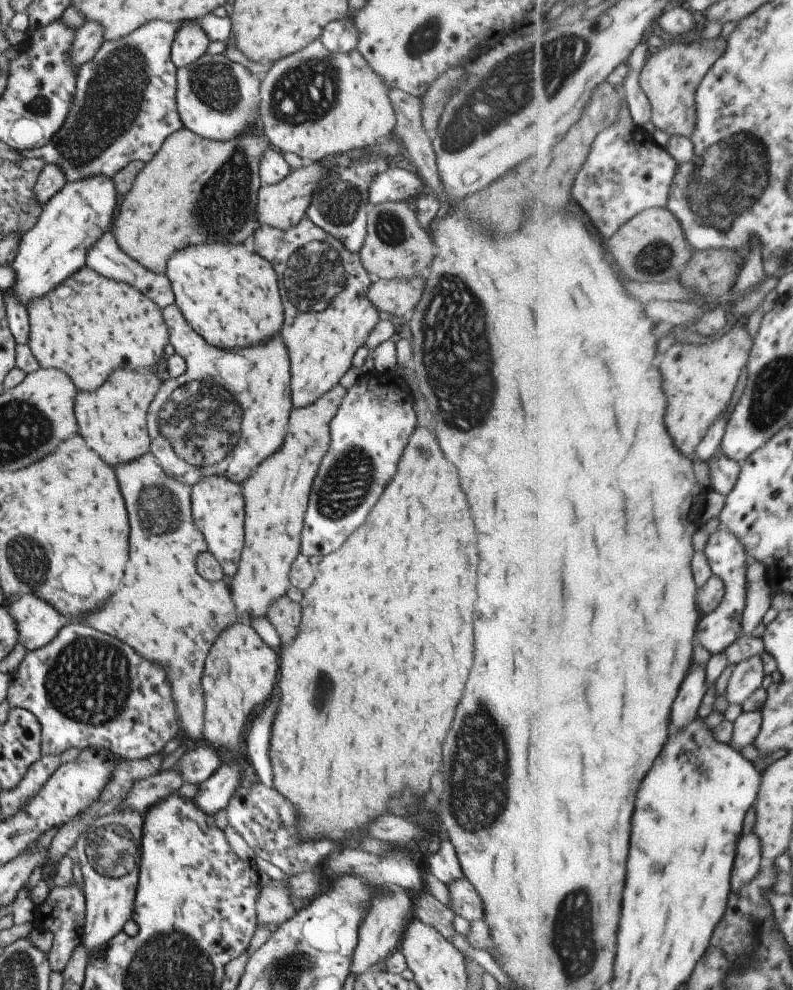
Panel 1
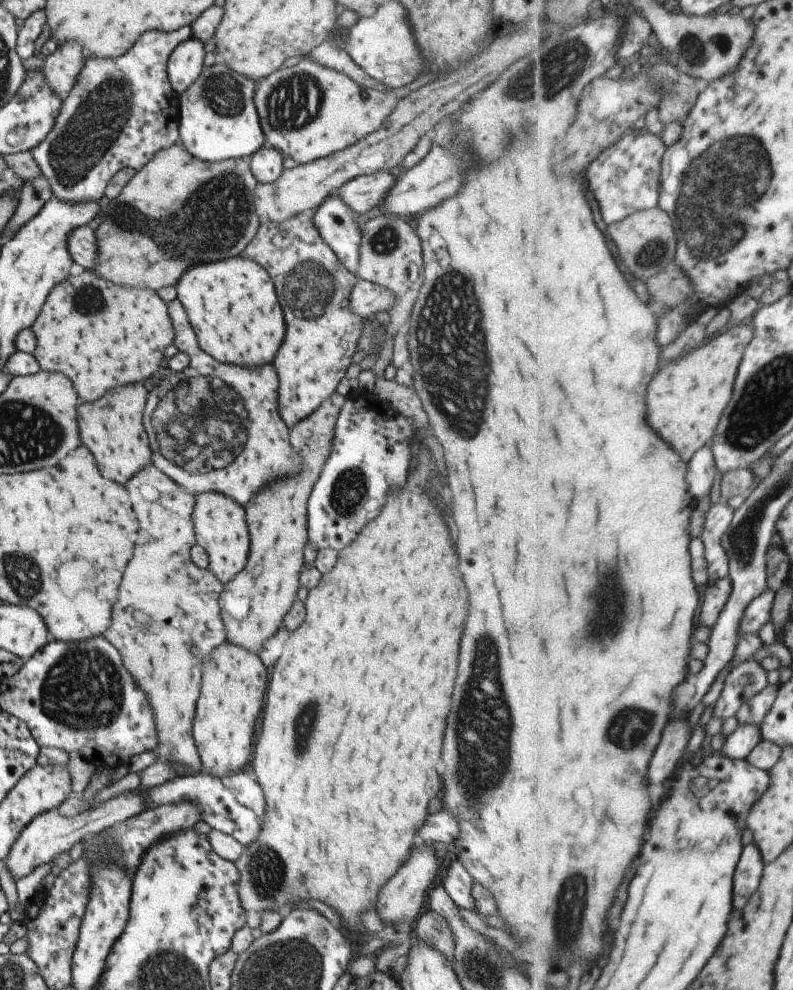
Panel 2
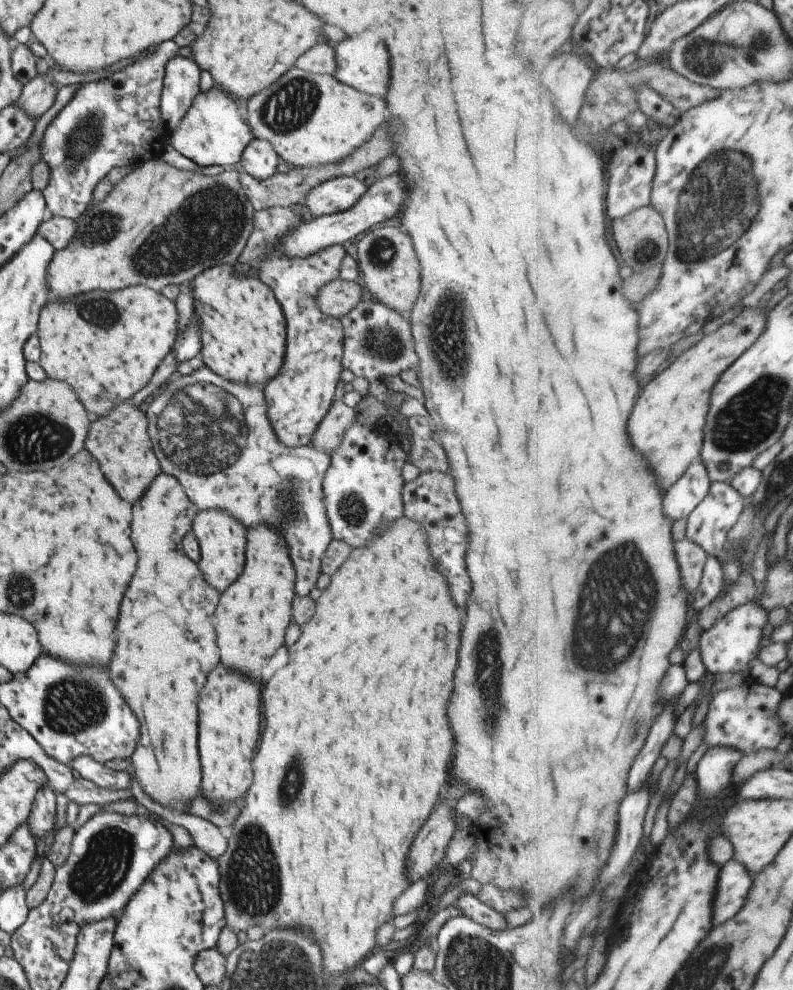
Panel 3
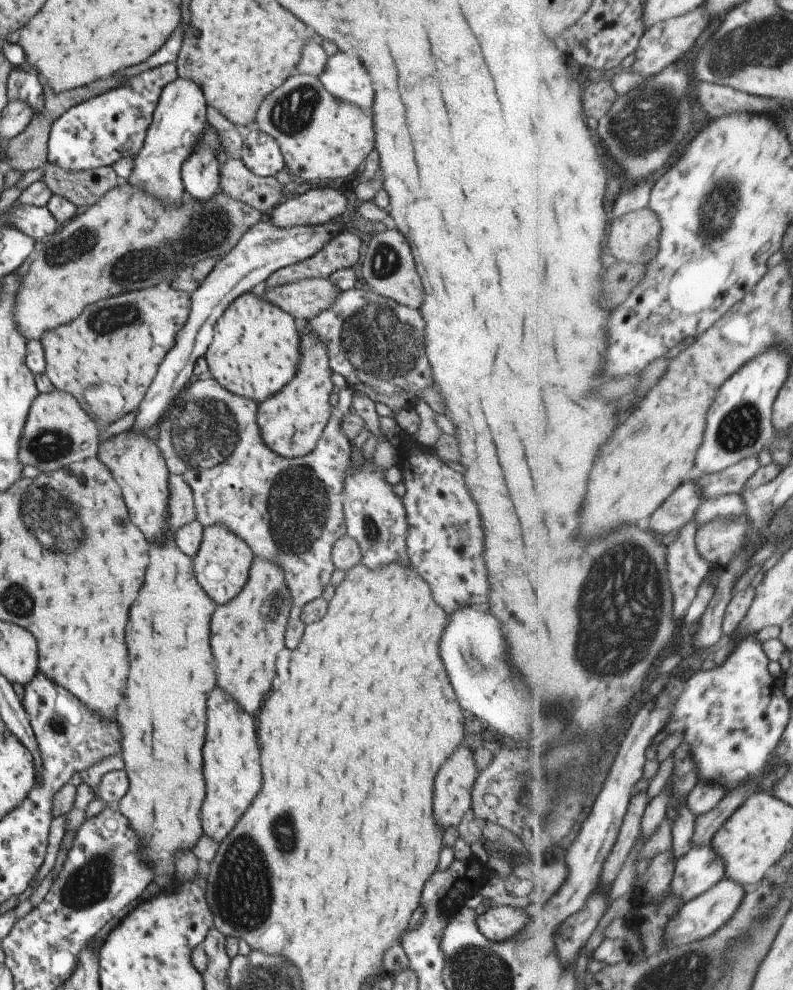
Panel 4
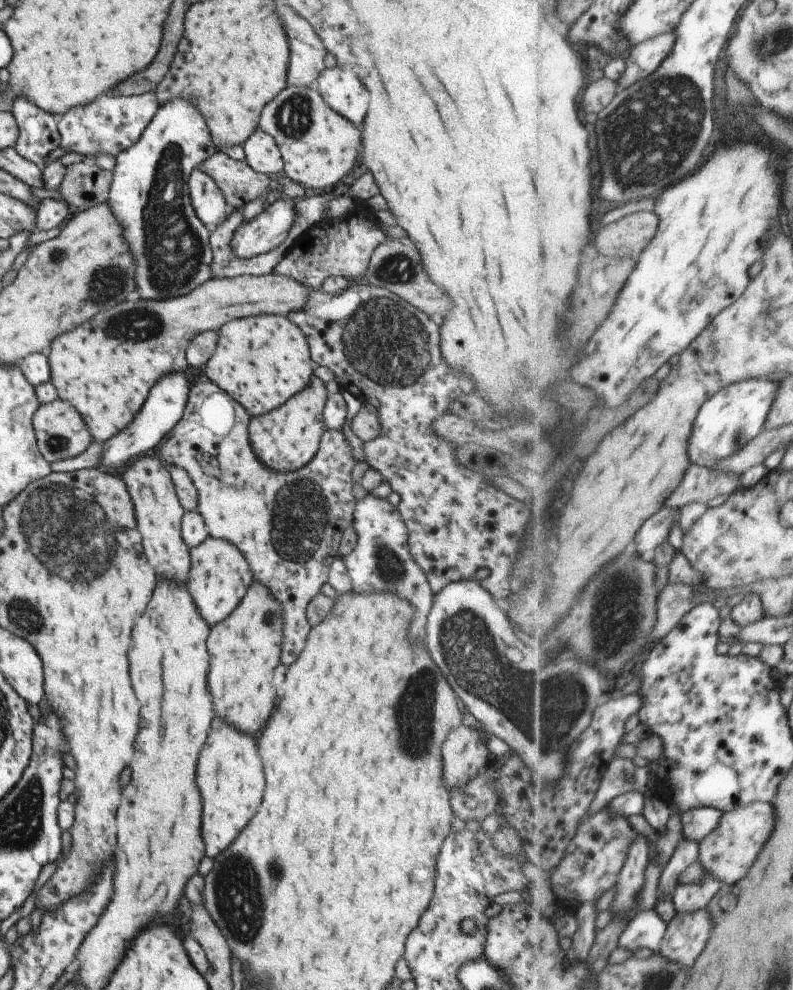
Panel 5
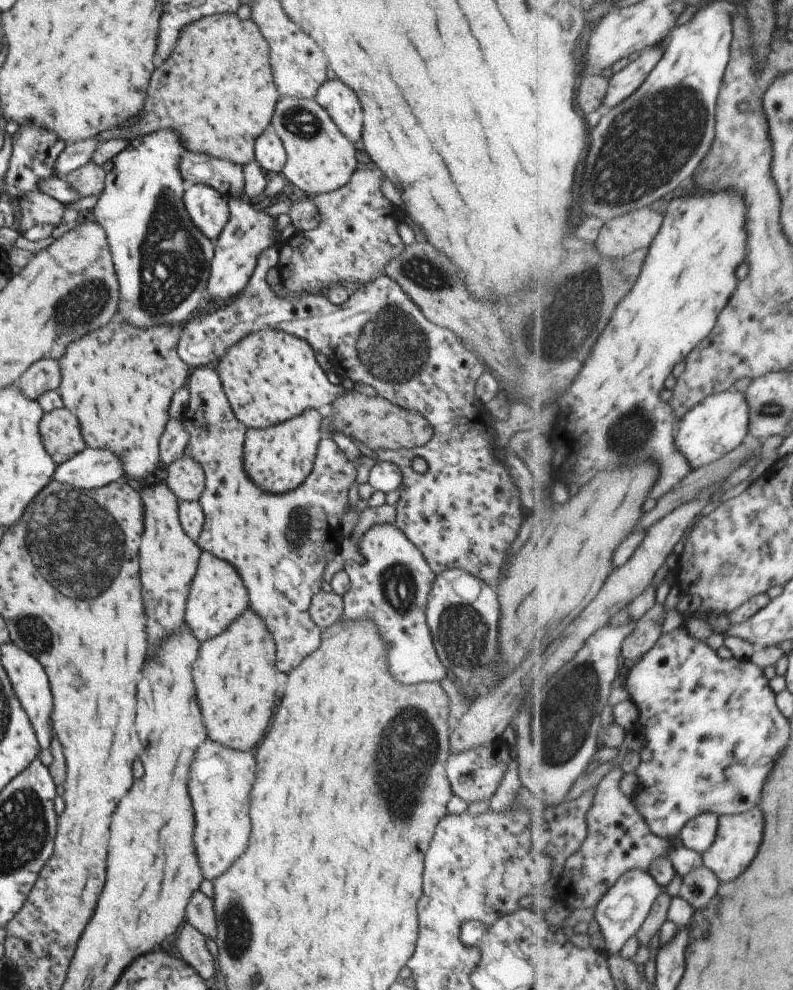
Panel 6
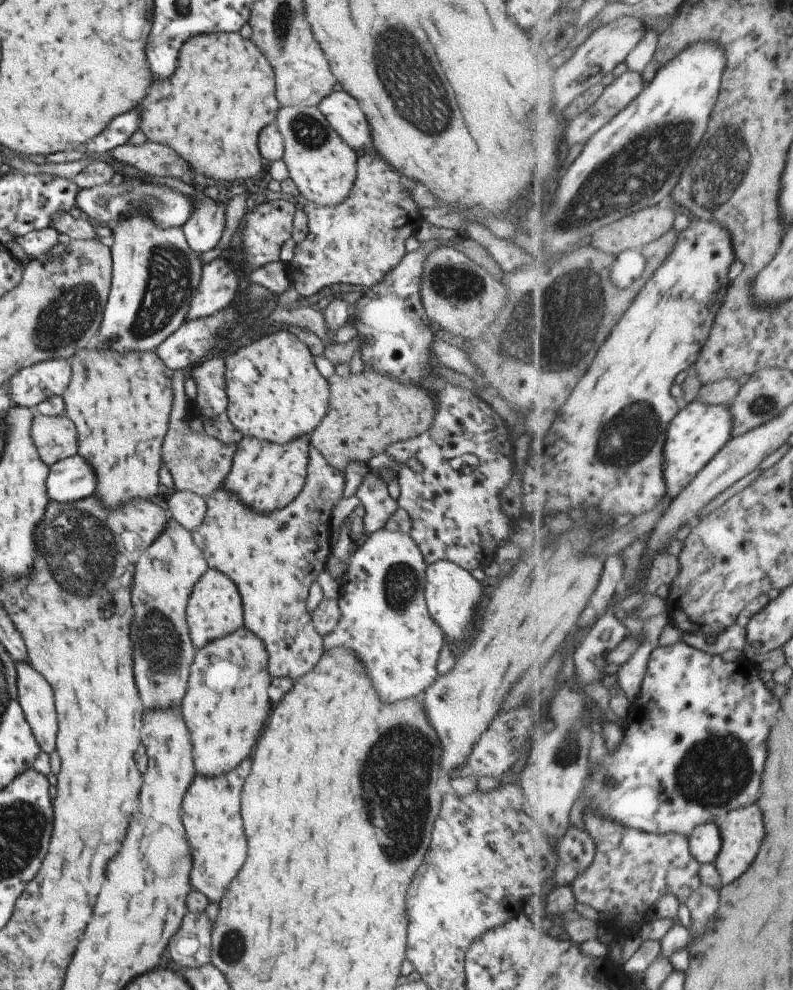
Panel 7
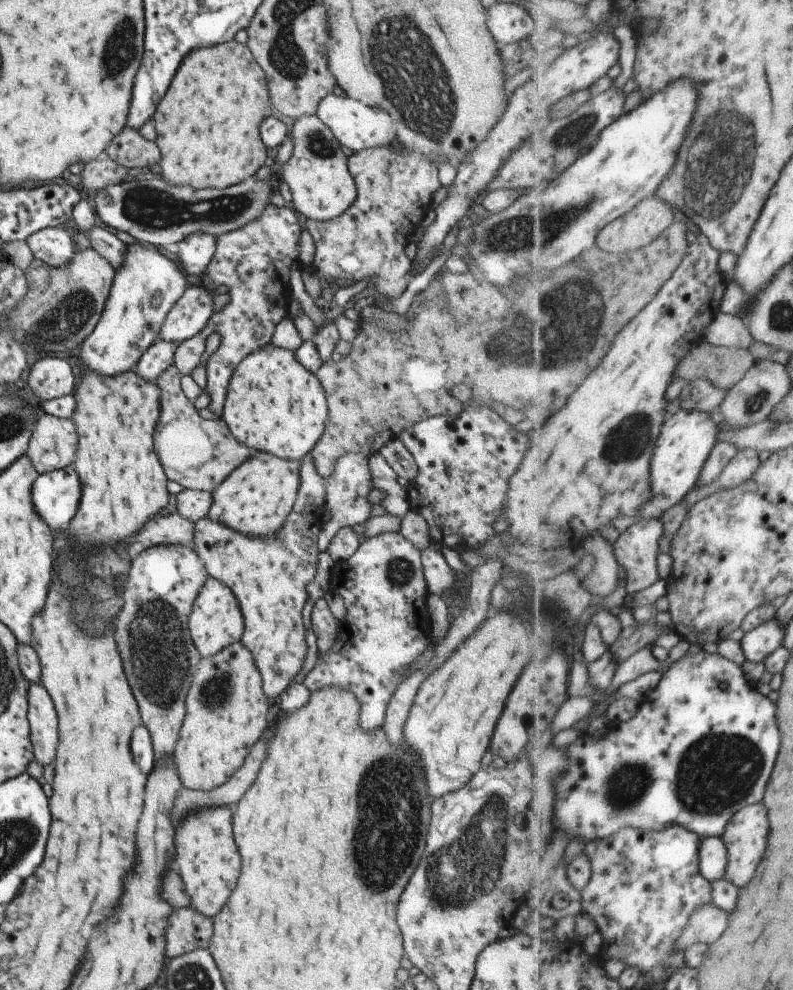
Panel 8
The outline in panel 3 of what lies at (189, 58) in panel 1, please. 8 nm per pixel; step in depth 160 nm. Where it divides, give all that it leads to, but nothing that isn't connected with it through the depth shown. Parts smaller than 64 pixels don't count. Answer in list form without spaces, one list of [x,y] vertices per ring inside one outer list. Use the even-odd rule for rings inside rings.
[[[187,53],[170,58],[164,66],[160,92],[160,117],[171,134],[200,91],[200,68]]]

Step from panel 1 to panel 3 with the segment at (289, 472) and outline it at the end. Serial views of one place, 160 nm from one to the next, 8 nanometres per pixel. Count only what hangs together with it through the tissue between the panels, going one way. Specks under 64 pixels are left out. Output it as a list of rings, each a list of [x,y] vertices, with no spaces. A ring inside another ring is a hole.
[[[333,400],[325,416],[313,430],[308,445],[318,451],[330,453],[338,444],[345,429],[355,418],[354,409],[347,407],[342,401]],[[251,525],[245,528],[246,543],[244,550],[244,565],[239,576],[220,592],[217,608],[215,608],[215,634],[217,634],[217,648],[219,648],[219,662],[227,668],[239,670],[251,678],[263,683],[261,676],[265,662],[273,652],[283,644],[285,628],[290,623],[292,615],[292,598],[294,591],[294,570],[288,555],[288,546],[284,538],[276,533],[271,525]]]

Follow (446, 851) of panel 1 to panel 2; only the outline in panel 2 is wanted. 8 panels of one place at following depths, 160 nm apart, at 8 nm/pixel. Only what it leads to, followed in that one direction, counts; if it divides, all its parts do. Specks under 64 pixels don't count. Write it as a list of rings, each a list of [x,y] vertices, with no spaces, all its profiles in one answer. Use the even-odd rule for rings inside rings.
[[[452,861],[445,872],[445,877],[436,881],[444,888],[457,908],[474,911],[473,898],[470,895],[470,888],[474,882],[459,861]]]

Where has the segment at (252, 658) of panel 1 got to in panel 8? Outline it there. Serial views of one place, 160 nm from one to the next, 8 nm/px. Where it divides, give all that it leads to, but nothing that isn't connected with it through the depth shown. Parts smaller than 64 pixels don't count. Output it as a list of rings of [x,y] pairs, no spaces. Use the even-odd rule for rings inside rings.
[[[231,805],[201,807],[187,813],[174,830],[176,855],[173,867],[189,895],[189,907],[193,907],[207,918],[213,918],[219,912],[219,908],[225,904],[239,876],[241,860],[239,860],[239,854],[233,842],[231,822]]]

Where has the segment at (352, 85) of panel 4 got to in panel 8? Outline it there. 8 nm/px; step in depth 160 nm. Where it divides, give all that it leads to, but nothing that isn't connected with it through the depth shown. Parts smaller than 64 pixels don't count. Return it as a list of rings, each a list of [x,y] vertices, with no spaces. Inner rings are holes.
[[[331,93],[324,96],[316,108],[315,116],[332,132],[335,140],[347,153],[354,153],[363,149],[377,149],[387,146],[396,138],[395,128],[387,114],[375,112],[359,100],[335,96]]]

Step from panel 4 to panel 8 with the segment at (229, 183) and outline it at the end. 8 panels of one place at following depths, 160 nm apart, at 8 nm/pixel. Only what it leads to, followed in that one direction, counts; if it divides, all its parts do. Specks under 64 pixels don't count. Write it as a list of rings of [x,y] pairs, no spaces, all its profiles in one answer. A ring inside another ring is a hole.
[[[126,125],[110,140],[104,156],[124,169],[148,170],[159,162],[159,150],[154,142],[148,141]]]

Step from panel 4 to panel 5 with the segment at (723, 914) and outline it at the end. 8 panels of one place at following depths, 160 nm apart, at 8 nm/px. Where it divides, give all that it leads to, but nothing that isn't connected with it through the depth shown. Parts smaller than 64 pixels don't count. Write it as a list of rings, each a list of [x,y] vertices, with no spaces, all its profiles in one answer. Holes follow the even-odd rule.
[[[707,907],[693,913],[677,913],[668,923],[660,953],[678,965],[693,966],[709,942],[711,930],[713,918]]]

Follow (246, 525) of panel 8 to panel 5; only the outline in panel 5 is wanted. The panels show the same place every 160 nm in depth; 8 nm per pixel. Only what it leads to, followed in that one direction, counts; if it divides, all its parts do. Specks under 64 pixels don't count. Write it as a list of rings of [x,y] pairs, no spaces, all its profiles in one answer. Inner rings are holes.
[[[312,376],[312,381],[298,390],[287,401],[259,417],[250,417],[247,432],[248,439],[262,465],[270,469],[287,472],[300,469],[313,458],[326,426],[322,417],[322,408],[328,392],[324,382]]]

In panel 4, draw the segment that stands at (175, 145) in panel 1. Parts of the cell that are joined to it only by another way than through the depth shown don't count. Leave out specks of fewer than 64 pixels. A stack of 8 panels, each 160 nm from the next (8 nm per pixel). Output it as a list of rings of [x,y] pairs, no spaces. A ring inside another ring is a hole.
[[[126,181],[110,188],[95,204],[81,214],[71,217],[59,229],[41,242],[27,268],[20,290],[16,294],[14,325],[29,340],[40,336],[56,326],[72,321],[88,304],[115,296],[122,292],[138,291],[158,285],[169,279],[176,271],[189,273],[201,260],[224,257],[237,241],[264,214],[244,202],[228,197],[220,189],[208,201],[198,201],[185,194],[180,205],[162,205],[157,199],[134,189]]]

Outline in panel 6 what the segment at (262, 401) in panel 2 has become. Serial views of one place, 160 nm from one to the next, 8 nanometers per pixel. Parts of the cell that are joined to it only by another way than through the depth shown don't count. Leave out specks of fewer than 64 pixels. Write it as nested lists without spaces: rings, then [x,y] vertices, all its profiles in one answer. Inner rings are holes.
[[[198,367],[188,375],[185,387],[188,389],[188,403],[184,410],[181,422],[185,432],[187,432],[188,440],[183,451],[183,456],[189,457],[192,461],[197,463],[204,474],[204,487],[201,496],[198,498],[199,506],[202,508],[204,514],[204,523],[198,539],[195,541],[197,546],[203,551],[214,554],[215,557],[220,558],[222,561],[228,562],[237,571],[241,577],[245,590],[247,591],[248,607],[257,613],[262,621],[265,623],[266,629],[271,633],[275,645],[275,668],[279,672],[288,673],[293,670],[308,654],[311,654],[320,643],[320,628],[313,624],[313,621],[308,615],[308,606],[311,597],[320,590],[321,574],[326,564],[339,552],[340,539],[339,536],[339,519],[347,510],[349,504],[347,503],[347,490],[349,485],[355,478],[354,464],[339,450],[339,447],[333,442],[333,439],[327,433],[321,433],[320,439],[316,448],[314,461],[312,464],[311,472],[303,479],[303,482],[294,489],[288,490],[281,494],[267,493],[254,485],[246,476],[244,466],[242,465],[242,446],[244,443],[244,434],[246,433],[246,426],[239,422],[232,413],[229,401],[221,388],[217,373],[215,370],[207,367]]]

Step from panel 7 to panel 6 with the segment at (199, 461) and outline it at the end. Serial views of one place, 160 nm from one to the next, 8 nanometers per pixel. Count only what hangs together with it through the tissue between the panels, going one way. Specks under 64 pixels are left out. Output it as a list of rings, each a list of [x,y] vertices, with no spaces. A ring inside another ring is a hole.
[[[182,456],[167,465],[166,472],[166,485],[179,503],[198,500],[204,487],[204,474],[197,463]]]

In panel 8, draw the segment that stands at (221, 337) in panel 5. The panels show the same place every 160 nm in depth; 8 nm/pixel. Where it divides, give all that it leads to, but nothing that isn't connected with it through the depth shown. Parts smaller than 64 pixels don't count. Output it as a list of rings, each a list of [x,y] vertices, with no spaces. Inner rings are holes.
[[[269,342],[266,345],[263,345],[259,350],[246,354],[237,363],[237,366],[233,369],[232,375],[228,380],[226,399],[224,400],[221,418],[225,421],[226,427],[233,435],[233,438],[235,438],[235,440],[240,442],[242,445],[248,446],[254,451],[263,451],[274,454],[275,456],[278,456],[282,459],[299,461],[303,458],[304,454],[310,452],[310,450],[314,447],[314,444],[318,441],[318,438],[321,436],[325,426],[325,421],[328,417],[328,412],[321,383],[313,373],[303,368],[303,366],[295,359],[293,352],[294,351],[292,350],[274,346],[271,342]]]

